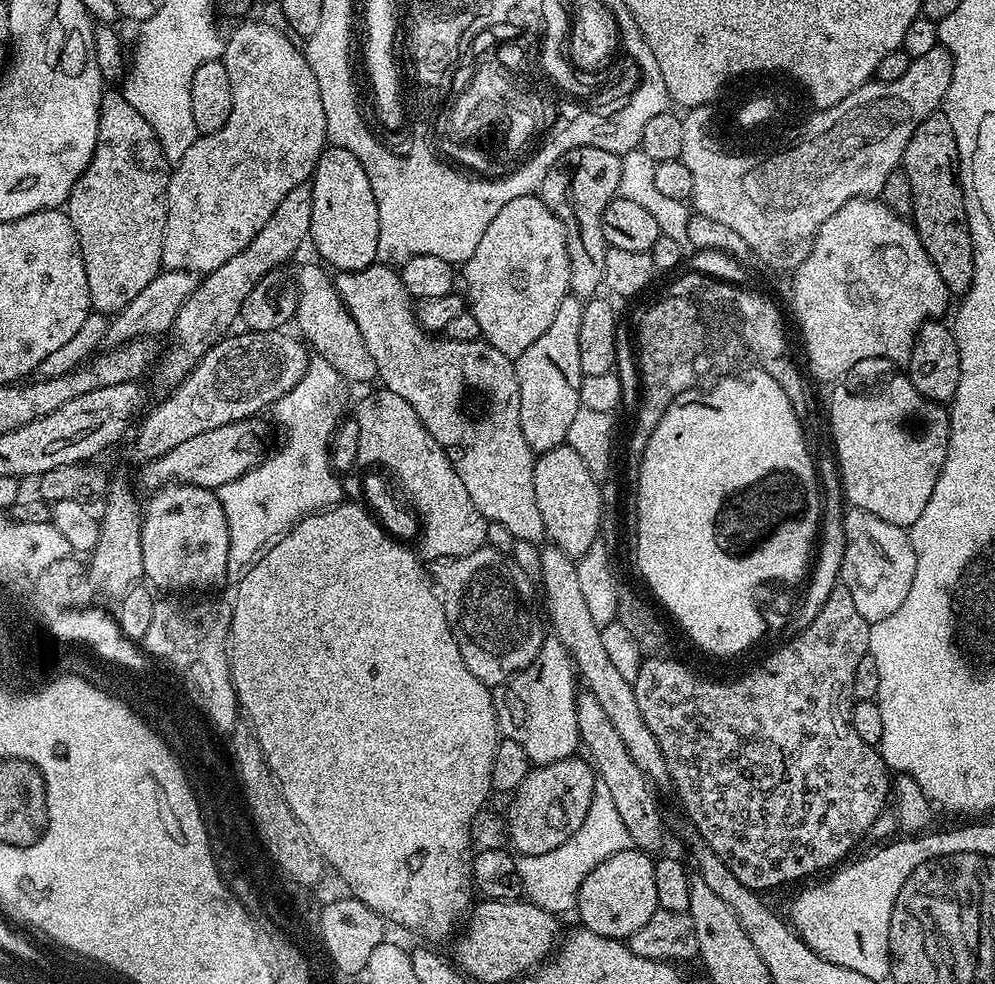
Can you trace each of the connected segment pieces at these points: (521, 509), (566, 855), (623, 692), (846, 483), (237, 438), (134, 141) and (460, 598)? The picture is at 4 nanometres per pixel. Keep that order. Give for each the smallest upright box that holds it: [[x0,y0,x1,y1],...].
[[334,262,545,545],[515,782,633,913],[538,542,668,781],[828,374,950,530],[139,418,265,494],[66,91,170,314],[434,546,546,686]]

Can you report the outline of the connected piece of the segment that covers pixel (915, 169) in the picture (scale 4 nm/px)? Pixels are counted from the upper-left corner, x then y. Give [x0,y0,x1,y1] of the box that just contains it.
[902,111,974,298]

